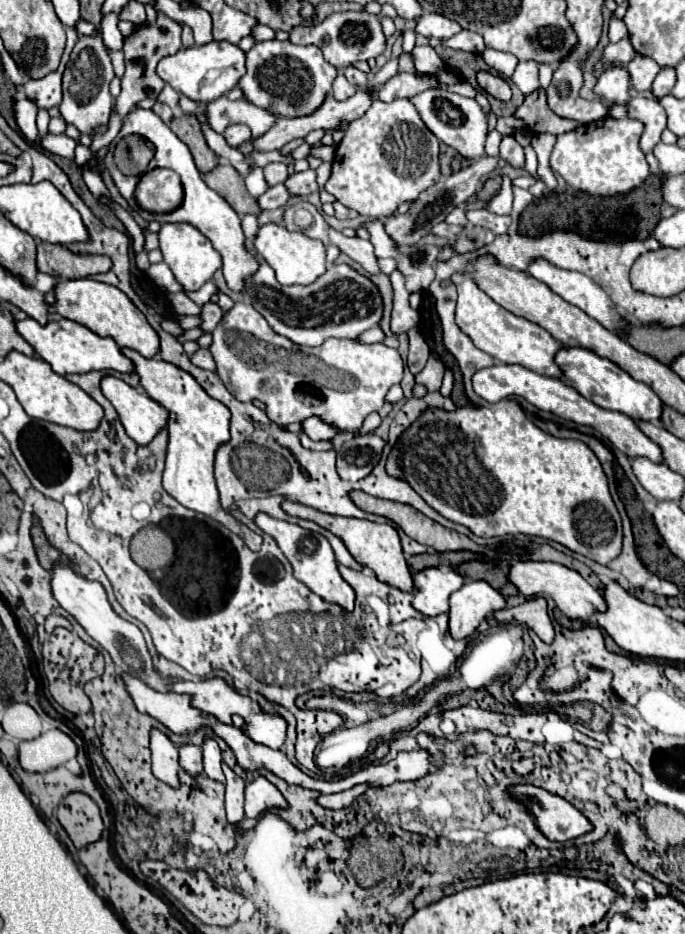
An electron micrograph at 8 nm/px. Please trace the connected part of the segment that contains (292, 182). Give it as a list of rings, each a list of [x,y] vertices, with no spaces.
[[[308,169],[308,171],[302,171],[302,173],[292,173],[286,177],[284,181],[288,193],[292,197],[304,197],[304,195],[312,195],[318,191],[318,185],[316,185],[316,171],[314,169]]]

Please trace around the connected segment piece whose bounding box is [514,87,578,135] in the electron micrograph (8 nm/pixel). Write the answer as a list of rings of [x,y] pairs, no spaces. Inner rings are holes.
[[[538,87],[532,95],[526,95],[524,103],[516,109],[514,115],[526,121],[526,131],[532,131],[532,135],[538,133],[560,135],[564,131],[572,131],[578,127],[576,121],[562,119],[554,111],[550,111],[546,103],[546,91],[542,87]]]

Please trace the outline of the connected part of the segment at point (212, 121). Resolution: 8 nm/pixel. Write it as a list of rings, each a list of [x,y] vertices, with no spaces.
[[[226,95],[206,103],[204,113],[206,113],[208,125],[216,133],[222,133],[224,127],[228,127],[228,125],[244,123],[252,129],[252,137],[256,137],[256,135],[262,135],[264,131],[268,131],[268,127],[272,127],[272,123],[276,123],[276,117],[266,113],[264,109],[258,109],[256,105],[250,105],[246,101],[230,101]]]

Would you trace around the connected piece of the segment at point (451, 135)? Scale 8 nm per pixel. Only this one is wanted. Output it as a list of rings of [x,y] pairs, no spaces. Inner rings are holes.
[[[428,89],[418,95],[414,95],[412,105],[420,113],[424,125],[446,145],[456,149],[466,159],[476,159],[484,155],[484,141],[486,141],[486,129],[488,119],[482,113],[480,105],[474,99],[444,91],[444,89]]]

